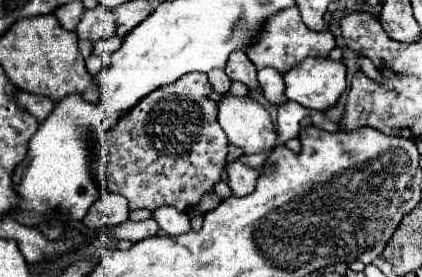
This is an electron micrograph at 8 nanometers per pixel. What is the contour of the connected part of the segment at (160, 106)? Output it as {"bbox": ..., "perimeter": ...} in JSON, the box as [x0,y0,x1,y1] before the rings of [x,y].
{"bbox":[96,72,228,212],"perimeter":[[[192,72],[182,76],[172,86],[164,86],[164,90],[156,90],[156,94],[148,94],[140,106],[134,106],[116,126],[116,132],[104,140],[100,166],[96,178],[100,184],[116,194],[122,194],[130,202],[130,210],[148,208],[156,210],[160,206],[174,206],[178,212],[188,212],[198,200],[212,192],[214,184],[220,180],[220,172],[228,164],[228,138],[220,124],[216,122],[216,102],[208,98],[212,94],[212,86],[206,74]]]}

